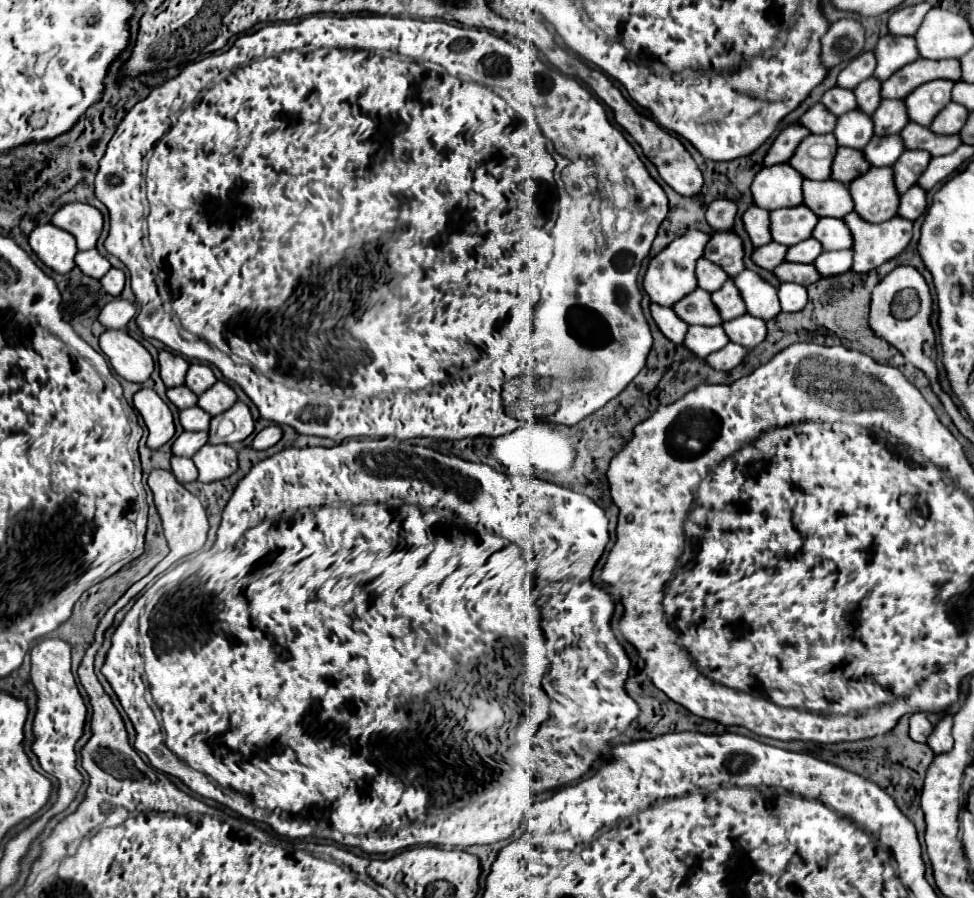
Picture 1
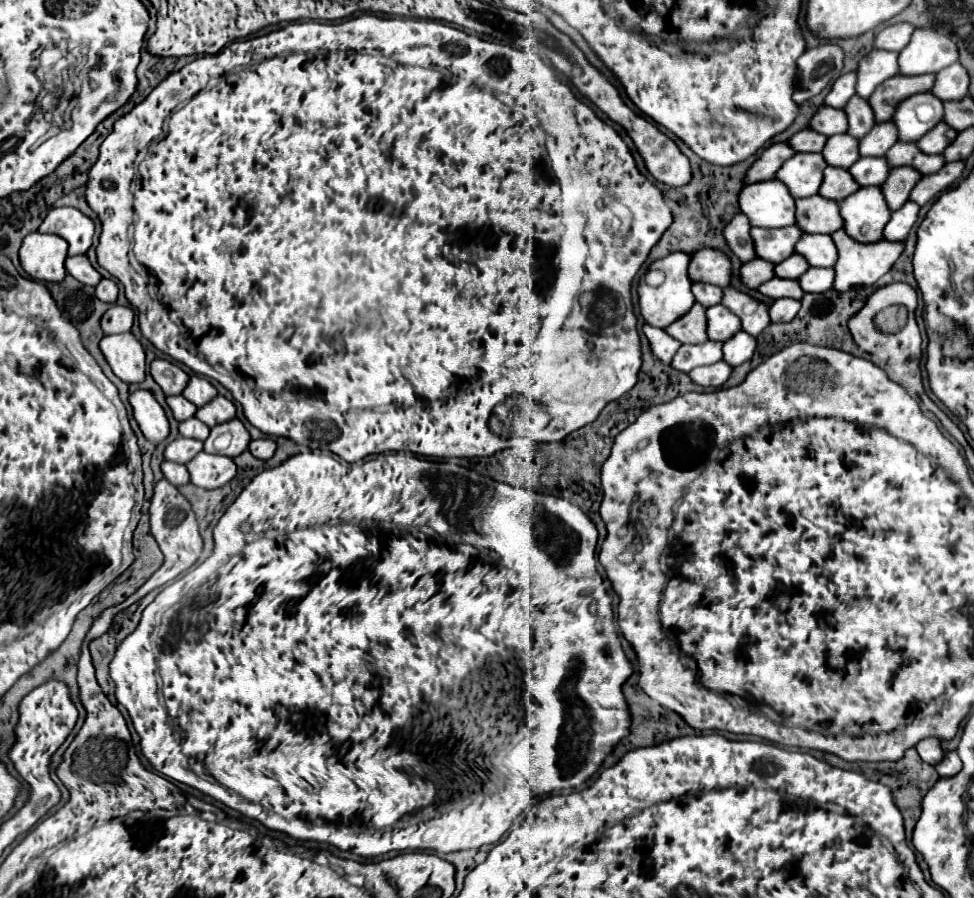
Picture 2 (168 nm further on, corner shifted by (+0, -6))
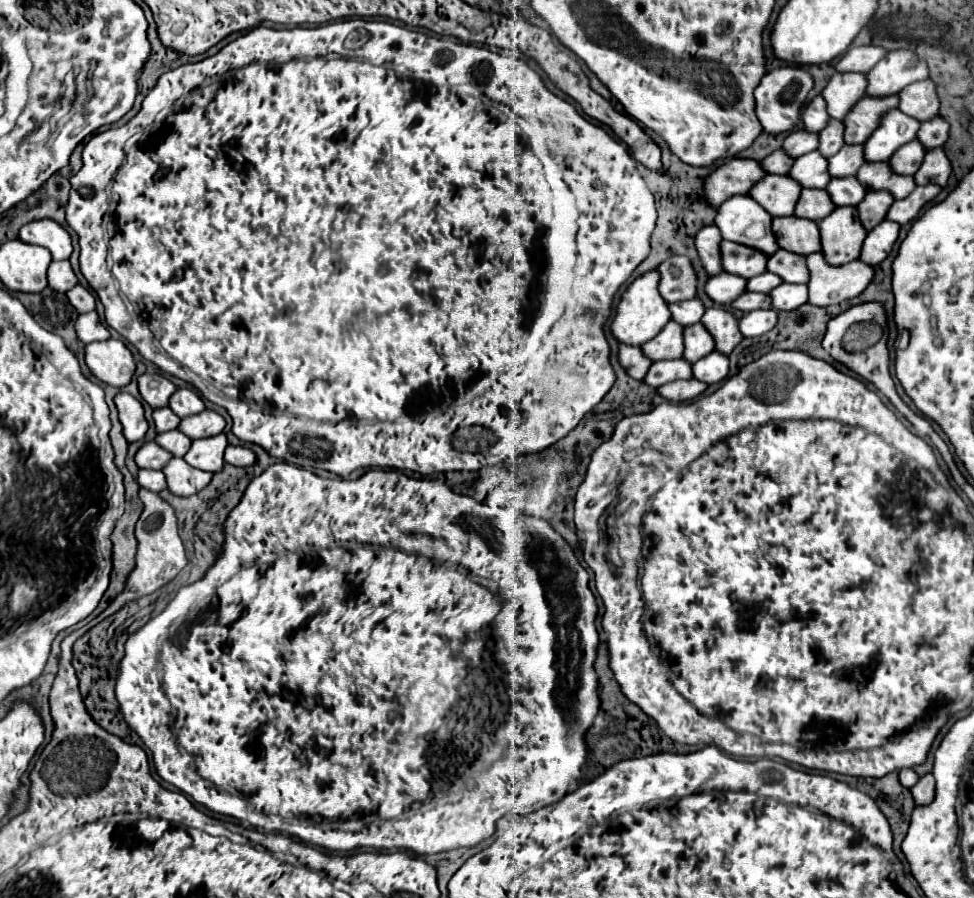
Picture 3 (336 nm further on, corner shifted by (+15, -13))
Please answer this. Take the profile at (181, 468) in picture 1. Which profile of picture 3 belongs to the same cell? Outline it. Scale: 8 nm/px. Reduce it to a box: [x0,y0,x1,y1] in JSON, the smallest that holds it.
[137,470,167,492]

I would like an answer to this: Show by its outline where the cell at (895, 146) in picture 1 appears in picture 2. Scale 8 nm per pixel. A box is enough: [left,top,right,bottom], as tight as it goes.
[848,157,888,187]

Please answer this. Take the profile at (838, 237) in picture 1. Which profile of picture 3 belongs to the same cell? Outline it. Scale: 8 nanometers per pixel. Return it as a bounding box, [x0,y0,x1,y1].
[767,250,809,284]

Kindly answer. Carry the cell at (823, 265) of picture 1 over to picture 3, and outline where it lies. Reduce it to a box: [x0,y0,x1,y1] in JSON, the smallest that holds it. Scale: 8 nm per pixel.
[769,282,807,310]

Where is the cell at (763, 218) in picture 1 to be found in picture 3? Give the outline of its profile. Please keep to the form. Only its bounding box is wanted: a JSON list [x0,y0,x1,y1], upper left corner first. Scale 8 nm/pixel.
[695,226,723,276]

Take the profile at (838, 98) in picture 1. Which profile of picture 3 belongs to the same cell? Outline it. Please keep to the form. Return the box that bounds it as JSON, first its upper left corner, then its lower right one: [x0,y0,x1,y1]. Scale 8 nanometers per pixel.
[783,130,817,158]

